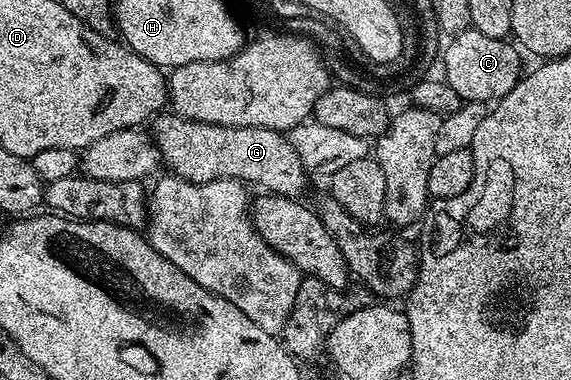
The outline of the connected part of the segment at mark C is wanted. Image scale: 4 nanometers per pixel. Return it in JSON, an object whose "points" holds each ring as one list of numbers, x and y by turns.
{"points":[[471,29,453,36,447,43,450,44,447,45,446,52,442,51,440,55,441,74,465,102,493,104,512,93,524,74,522,59,518,56,519,48,506,39,484,37,484,33]]}

